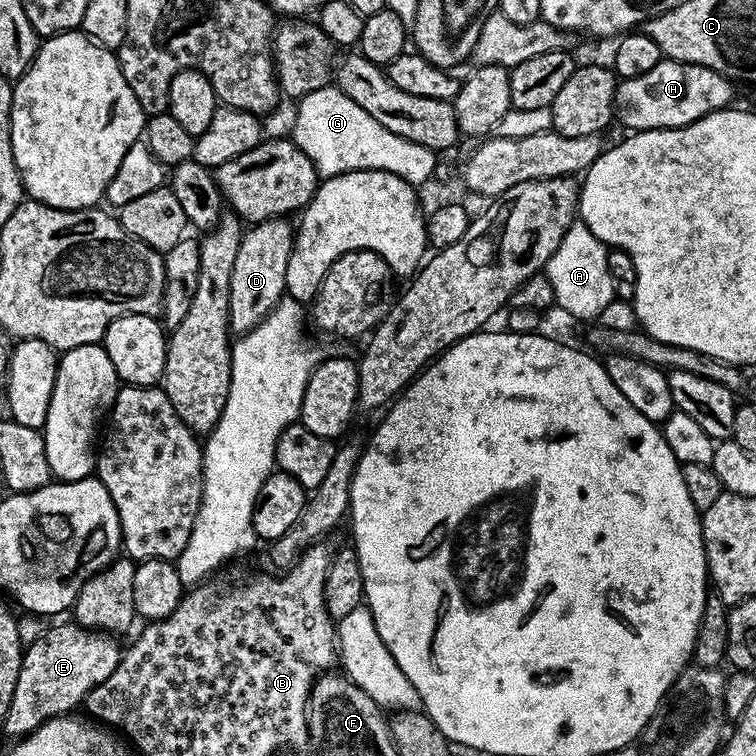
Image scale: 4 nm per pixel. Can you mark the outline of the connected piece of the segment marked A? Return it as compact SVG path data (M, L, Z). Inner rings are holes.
M577 218L566 230L558 250L549 258L546 274L550 278L550 286L554 286L555 307L561 308L568 316L576 320L592 322L602 314L607 304L617 295L617 285L611 276L609 249Z

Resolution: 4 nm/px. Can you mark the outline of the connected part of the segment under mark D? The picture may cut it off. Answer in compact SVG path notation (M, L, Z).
M284 218L261 220L240 237L238 258L234 258L234 270L230 274L228 299L228 323L233 333L250 331L285 295L286 266L290 266L294 239L293 225L288 225L288 222Z

